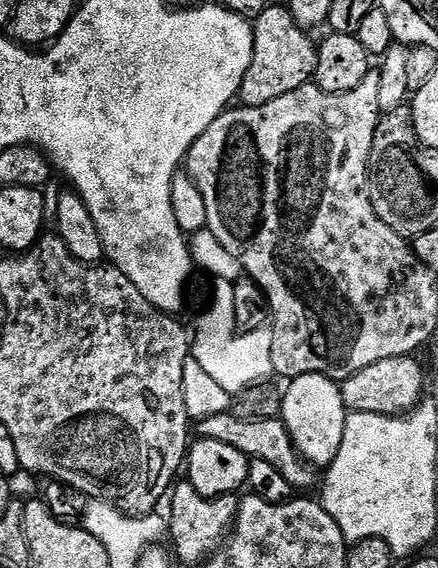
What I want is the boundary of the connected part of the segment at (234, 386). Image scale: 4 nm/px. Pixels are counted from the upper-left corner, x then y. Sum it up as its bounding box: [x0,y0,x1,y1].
[191,280,274,396]

